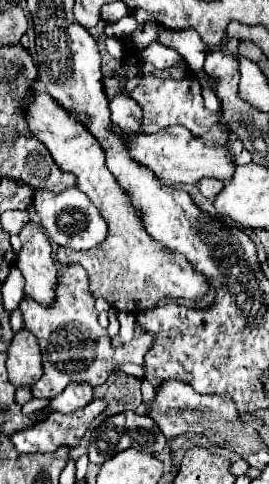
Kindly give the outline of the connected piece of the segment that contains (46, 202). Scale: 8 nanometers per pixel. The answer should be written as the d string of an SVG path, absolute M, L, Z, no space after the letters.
M38 189L34 197L34 207L40 215L40 223L46 229L48 237L60 247L68 247L74 251L88 251L106 237L106 231L108 231L106 221L100 217L98 209L90 205L90 199L78 189L66 189L58 195Z

